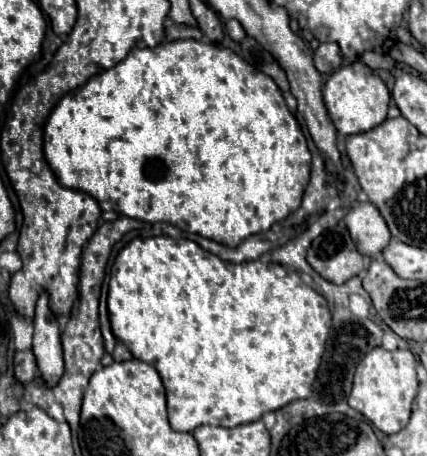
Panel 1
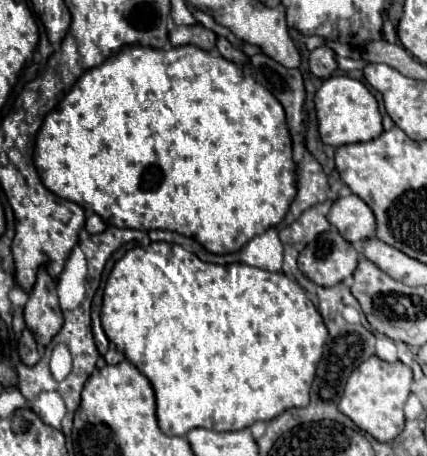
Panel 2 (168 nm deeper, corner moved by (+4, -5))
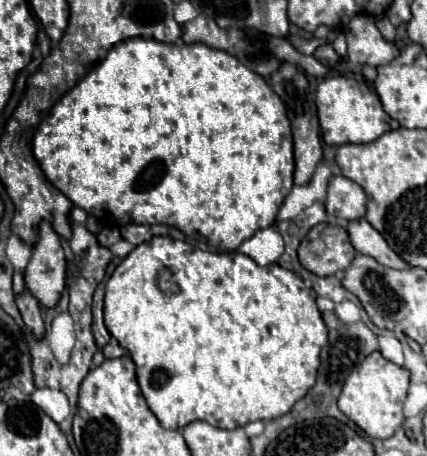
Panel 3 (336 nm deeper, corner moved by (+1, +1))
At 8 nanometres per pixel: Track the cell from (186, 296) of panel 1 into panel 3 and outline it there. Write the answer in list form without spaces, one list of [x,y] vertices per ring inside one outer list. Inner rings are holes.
[[[154,236],[150,241],[138,245],[116,267],[110,281],[106,283],[106,299],[104,299],[103,312],[106,329],[110,329],[110,335],[122,347],[126,347],[132,361],[136,363],[138,383],[140,383],[140,389],[142,389],[142,393],[144,393],[144,397],[148,401],[148,407],[152,409],[152,413],[156,415],[160,425],[166,427],[166,429],[182,429],[188,423],[198,421],[198,419],[208,421],[210,425],[220,427],[220,429],[236,429],[236,427],[244,427],[250,421],[276,419],[280,415],[286,415],[294,407],[294,403],[300,401],[308,393],[308,389],[314,385],[318,365],[320,365],[320,349],[328,341],[328,331],[324,331],[326,327],[324,327],[324,321],[322,321],[322,315],[318,311],[316,301],[308,293],[304,281],[296,273],[292,273],[288,269],[282,269],[280,265],[260,267],[250,257],[244,255],[244,253],[238,253],[238,251],[236,253],[213,253],[169,236]],[[162,269],[172,272],[172,279],[178,283],[178,287],[186,295],[182,295],[182,293],[164,293],[158,287],[158,277],[160,277]]]

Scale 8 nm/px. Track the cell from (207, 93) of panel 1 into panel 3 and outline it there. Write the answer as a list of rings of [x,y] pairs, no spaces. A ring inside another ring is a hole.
[[[134,37],[122,41],[110,49],[106,59],[98,63],[74,89],[70,89],[54,107],[52,111],[40,121],[34,143],[32,143],[34,157],[42,167],[46,179],[60,189],[76,207],[82,207],[86,213],[100,219],[104,225],[124,227],[128,223],[164,223],[178,227],[192,239],[216,241],[218,249],[222,251],[236,251],[238,245],[250,239],[258,229],[274,225],[280,205],[284,197],[290,193],[294,181],[294,155],[292,155],[292,131],[290,121],[286,117],[286,107],[282,99],[270,89],[270,85],[250,67],[240,63],[236,57],[228,55],[226,51],[212,49],[202,43],[160,43],[154,39]]]

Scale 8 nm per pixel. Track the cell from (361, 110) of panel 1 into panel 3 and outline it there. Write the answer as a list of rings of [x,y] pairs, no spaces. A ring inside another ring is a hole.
[[[334,75],[326,77],[316,89],[316,107],[322,129],[322,139],[328,145],[344,143],[370,143],[390,129],[390,117],[386,115],[378,95],[360,79]]]

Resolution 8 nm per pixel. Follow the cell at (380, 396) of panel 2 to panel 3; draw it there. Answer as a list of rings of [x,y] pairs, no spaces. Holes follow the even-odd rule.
[[[374,351],[346,379],[342,393],[338,397],[338,407],[362,431],[366,431],[366,435],[378,437],[378,439],[388,439],[394,435],[394,431],[404,421],[402,405],[404,405],[404,399],[408,393],[408,385],[410,385],[410,371],[384,359],[378,351]]]

